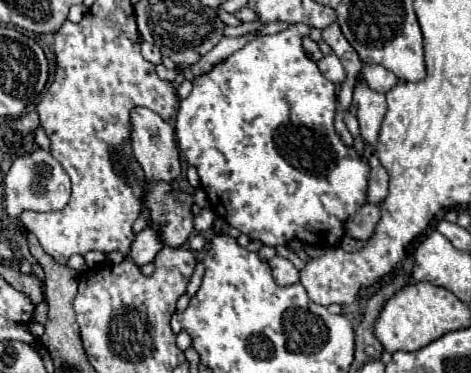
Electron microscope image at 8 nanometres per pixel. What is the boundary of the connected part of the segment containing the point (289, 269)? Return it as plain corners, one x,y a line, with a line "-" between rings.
272,258
270,260
270,270
274,274
274,280
278,282
278,286
290,286
294,282
298,282
298,270
294,268
294,264
286,258

